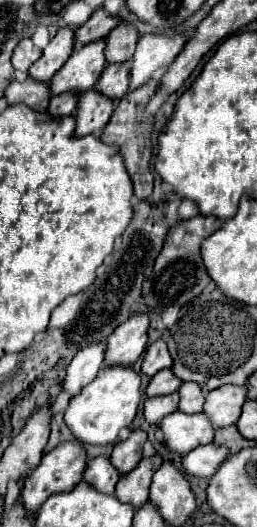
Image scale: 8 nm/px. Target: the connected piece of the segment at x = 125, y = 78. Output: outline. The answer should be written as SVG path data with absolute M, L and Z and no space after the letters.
M115 63L115 65L107 65L99 77L99 83L95 85L97 91L101 91L101 95L105 95L107 99L119 99L127 93L129 89L129 63Z

